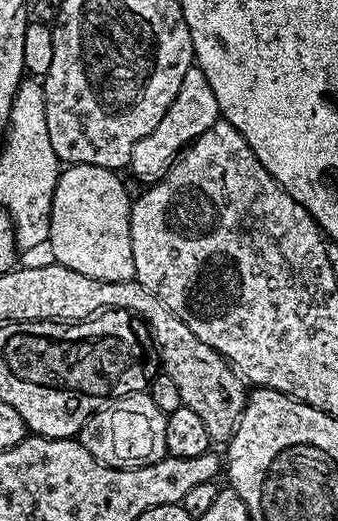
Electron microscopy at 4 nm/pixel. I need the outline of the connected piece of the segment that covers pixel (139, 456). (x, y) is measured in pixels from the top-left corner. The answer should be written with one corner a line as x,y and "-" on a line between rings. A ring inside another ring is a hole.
148,392
128,394
115,398
93,413
83,424
79,440
95,460
105,466
114,466
120,470
134,470
147,464
155,464
166,457
167,420
165,413
155,408

